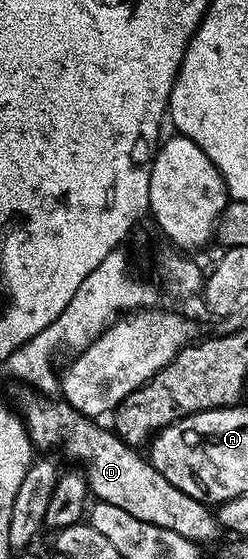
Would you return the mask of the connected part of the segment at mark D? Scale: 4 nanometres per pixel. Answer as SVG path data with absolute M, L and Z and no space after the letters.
M65 401L65 429L58 440L61 441L58 450L62 454L84 463L79 465L85 468L87 490L98 502L117 505L140 521L172 530L194 541L211 539L221 531L221 524L208 504L198 503L193 497L181 493L173 481L165 481L165 477L155 471L146 454L138 455L132 444L124 443L114 430L106 431L99 423L102 422L82 415Z

